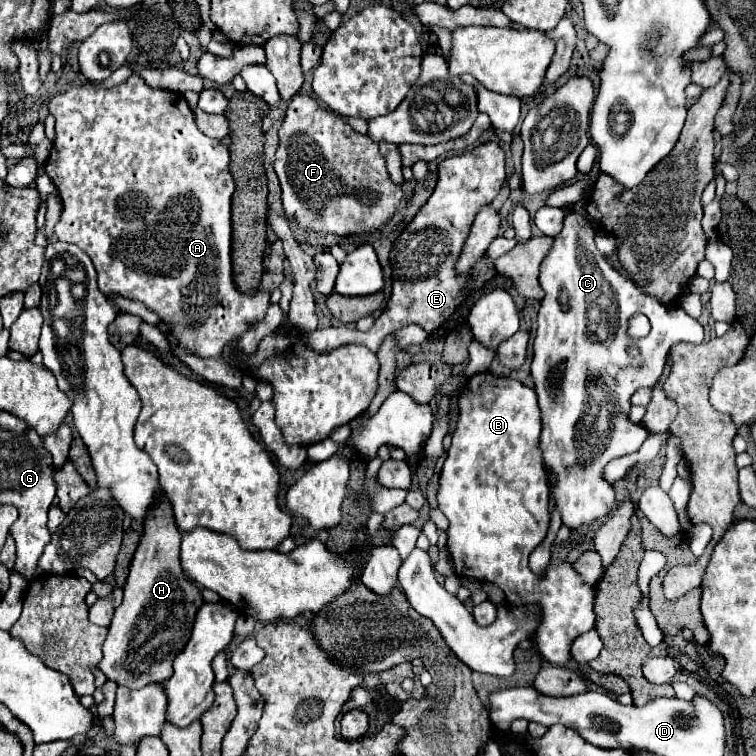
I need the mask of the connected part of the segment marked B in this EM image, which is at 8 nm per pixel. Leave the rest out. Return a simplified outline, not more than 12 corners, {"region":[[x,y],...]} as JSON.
{"region":[[476,375],[440,471],[456,575],[538,605],[554,665],[594,585],[550,525],[534,389]]}

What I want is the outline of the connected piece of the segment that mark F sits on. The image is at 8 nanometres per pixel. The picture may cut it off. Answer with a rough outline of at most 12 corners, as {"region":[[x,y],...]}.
{"region":[[290,99],[274,169],[286,217],[360,235],[404,197],[386,159]]}

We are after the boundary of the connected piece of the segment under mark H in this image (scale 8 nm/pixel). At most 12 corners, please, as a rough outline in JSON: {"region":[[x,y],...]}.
{"region":[[172,505],[154,507],[98,663],[130,689],[170,679],[200,589]]}

